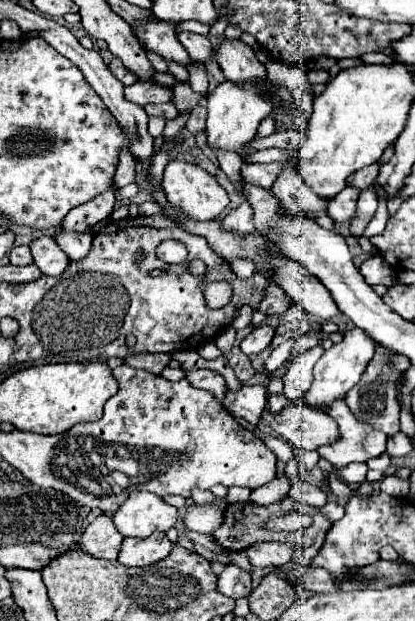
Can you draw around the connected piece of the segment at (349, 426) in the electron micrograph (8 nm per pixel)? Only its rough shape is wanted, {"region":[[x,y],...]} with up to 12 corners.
{"region":[[345,401],[327,415],[339,439],[317,451],[333,467],[365,463],[387,435],[355,419]]}

